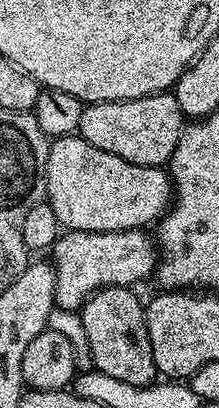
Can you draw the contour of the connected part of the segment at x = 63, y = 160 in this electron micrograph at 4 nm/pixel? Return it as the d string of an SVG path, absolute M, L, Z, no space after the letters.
M59 136L50 140L46 163L46 200L56 210L56 218L63 229L71 232L127 232L133 228L145 229L166 215L172 203L172 185L169 175L162 168L136 166L108 154L108 150L96 150L92 142L83 136Z

